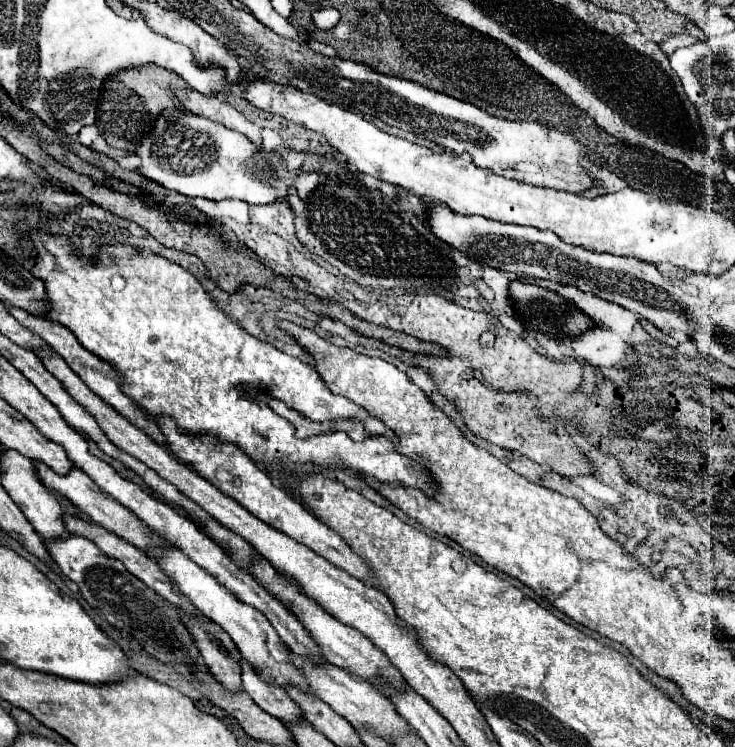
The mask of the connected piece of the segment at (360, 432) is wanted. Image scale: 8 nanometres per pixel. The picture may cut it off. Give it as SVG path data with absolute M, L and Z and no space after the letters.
M335 420L335 430L343 430L349 434L351 440L363 440L365 438L365 428L359 420Z

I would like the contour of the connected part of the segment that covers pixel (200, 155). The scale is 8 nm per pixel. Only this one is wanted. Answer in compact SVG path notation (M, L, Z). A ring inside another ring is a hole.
M181 108L163 110L155 120L155 128L141 138L135 154L141 158L139 172L145 178L189 198L237 198L249 204L273 204L285 200L293 186L297 196L305 200L329 180L327 174L305 172L299 168L287 168L285 172L285 160L279 154L253 144L247 136L225 128L219 122Z

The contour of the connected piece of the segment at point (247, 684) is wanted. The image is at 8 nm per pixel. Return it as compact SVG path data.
M243 660L243 690L253 698L253 702L257 702L259 708L279 718L283 724L291 722L295 724L299 718L303 720L303 712L291 700L291 696L283 688L263 682L245 660Z

